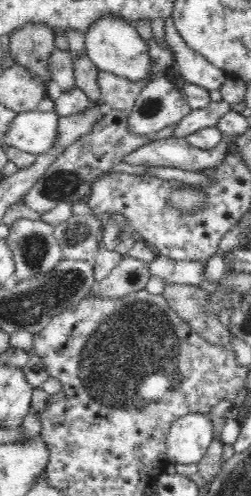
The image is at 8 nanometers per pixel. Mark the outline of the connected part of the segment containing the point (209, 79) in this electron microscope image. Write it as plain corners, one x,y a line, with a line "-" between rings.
173,16
165,20
165,41
173,56
172,66
184,80
208,91
219,90
227,74
210,64
204,56
192,50
174,27

